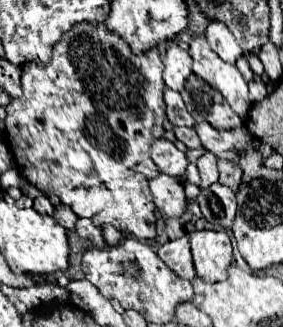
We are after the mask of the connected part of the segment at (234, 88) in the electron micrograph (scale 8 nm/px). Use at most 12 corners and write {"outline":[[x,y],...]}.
{"outline":[[207,43],[189,45],[193,73],[221,91],[239,117],[251,107],[247,83]]}

